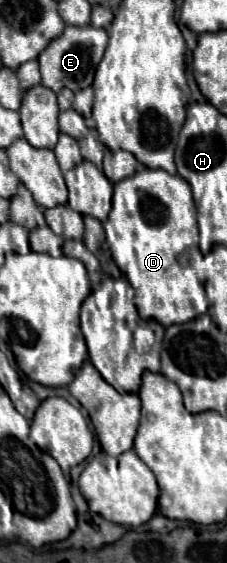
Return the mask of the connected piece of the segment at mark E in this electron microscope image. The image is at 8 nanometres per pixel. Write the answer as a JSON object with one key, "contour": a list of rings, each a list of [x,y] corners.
{"contour":[[[67,25],[63,35],[57,37],[55,41],[51,41],[47,45],[47,49],[39,55],[39,65],[41,65],[41,85],[53,89],[55,93],[59,93],[63,87],[69,87],[71,91],[79,91],[85,89],[93,83],[95,77],[95,69],[105,53],[107,47],[107,31],[105,29],[97,29],[91,25],[85,27],[75,27],[75,25]]]}

